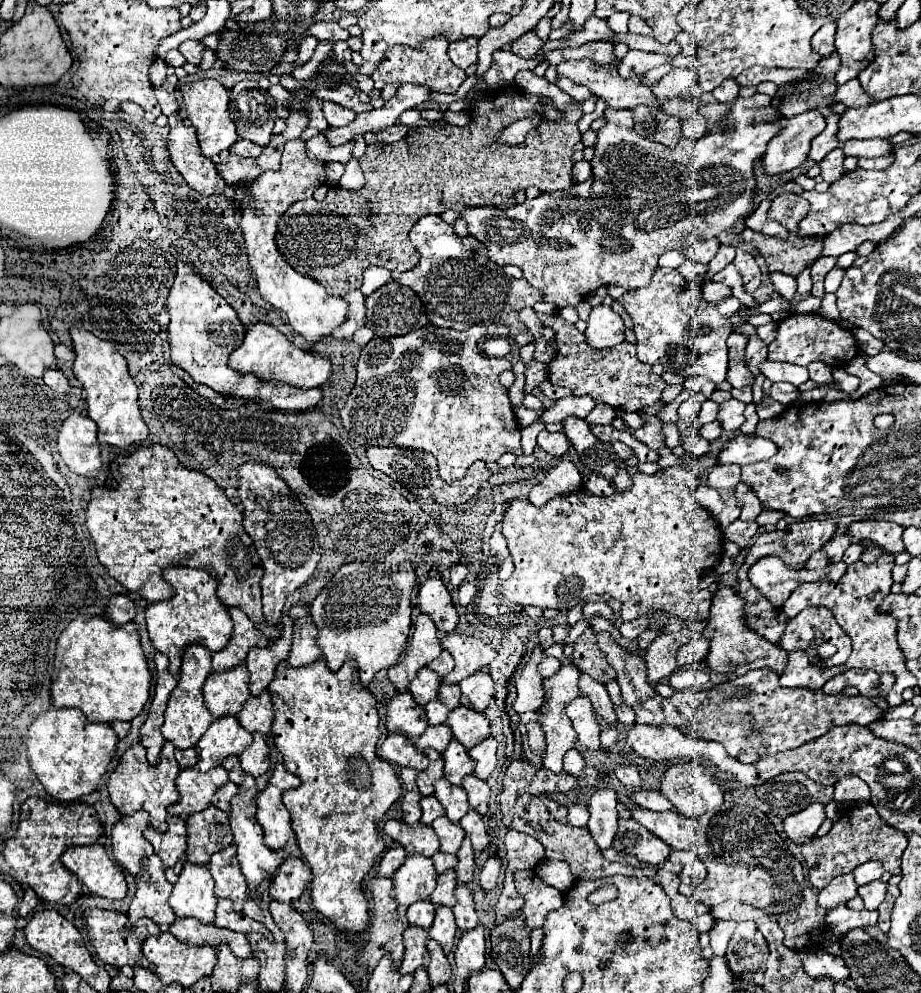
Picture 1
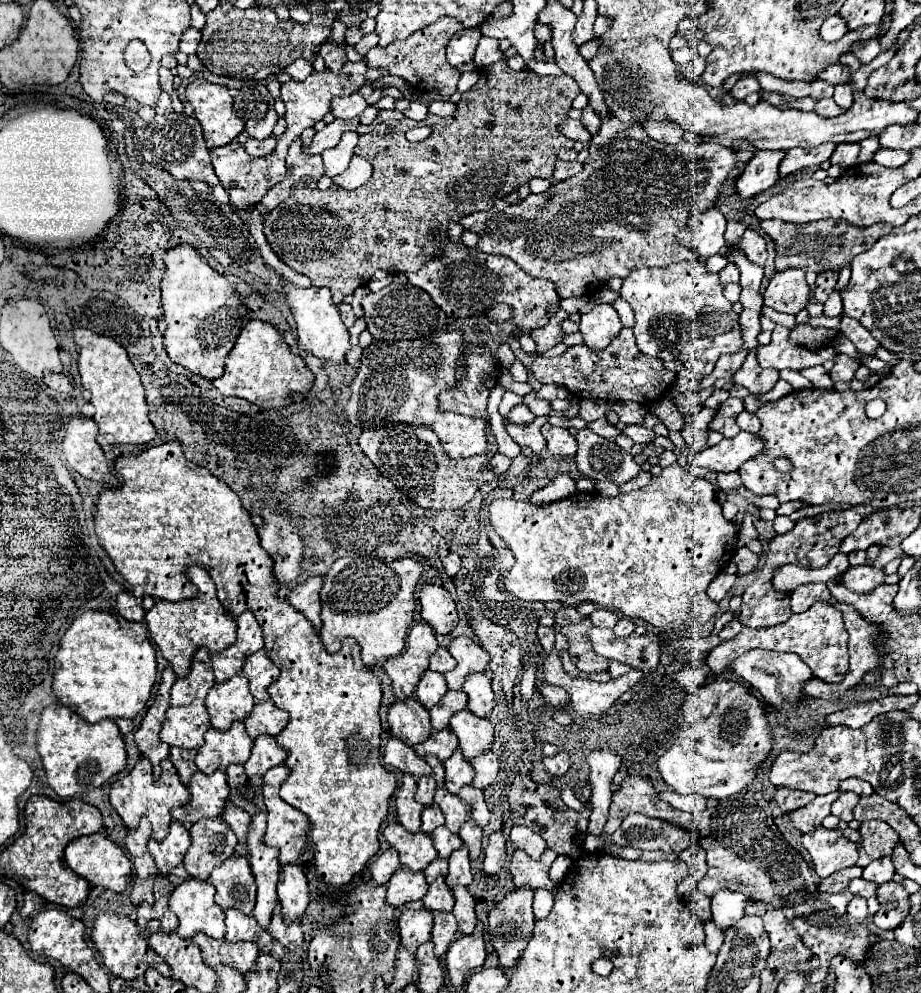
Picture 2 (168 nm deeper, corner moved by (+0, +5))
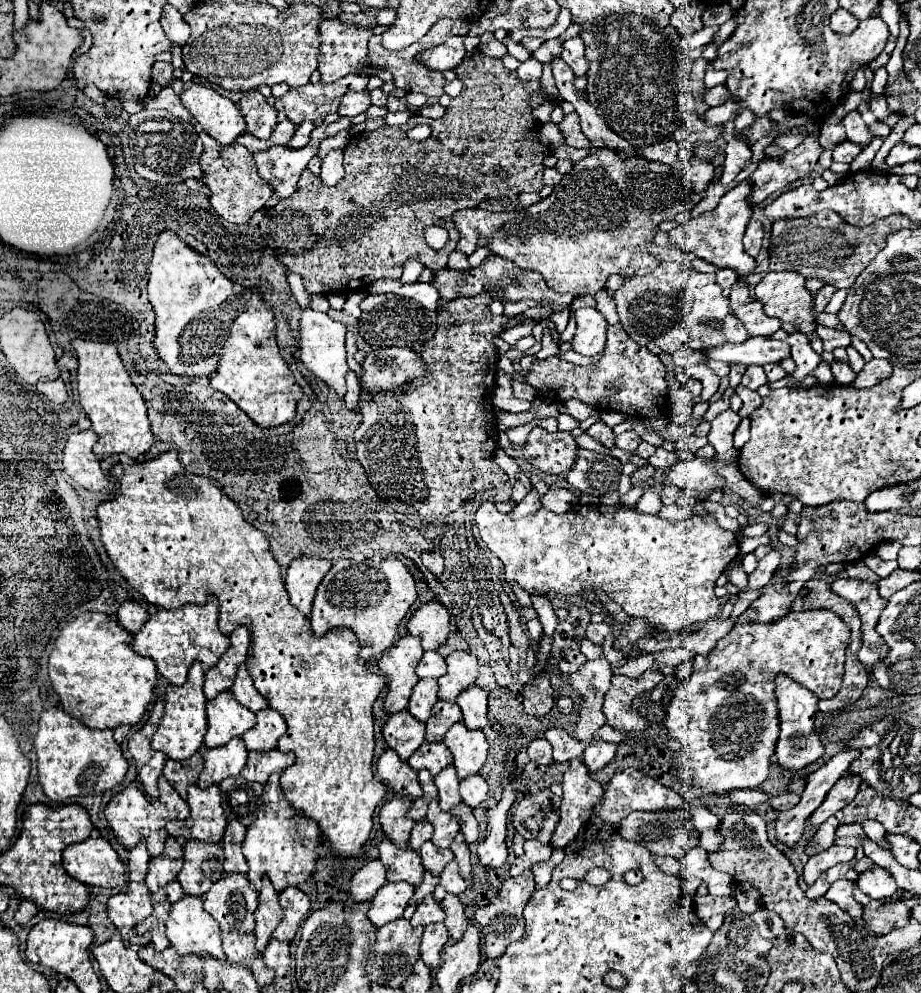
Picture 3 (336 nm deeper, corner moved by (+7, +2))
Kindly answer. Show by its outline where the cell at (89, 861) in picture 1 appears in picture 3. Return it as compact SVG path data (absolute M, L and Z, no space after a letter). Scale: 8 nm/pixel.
M102 837L68 845L62 853L62 865L70 877L84 885L106 889L122 889L126 885L126 867L112 845Z

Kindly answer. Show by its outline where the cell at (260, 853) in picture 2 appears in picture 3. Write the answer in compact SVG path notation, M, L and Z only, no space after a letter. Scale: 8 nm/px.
M264 879L262 883L262 889L258 893L258 909L256 909L256 929L254 929L254 935L256 935L256 951L262 955L264 953L264 947L268 945L268 941L272 939L272 933L274 929L278 927L278 923L282 921L282 911L280 911L280 905L278 905L278 895L272 887L272 883L268 883L268 879Z

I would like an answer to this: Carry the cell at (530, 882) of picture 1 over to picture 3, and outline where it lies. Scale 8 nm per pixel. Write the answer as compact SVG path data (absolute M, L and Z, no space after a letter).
M528 839L524 843L524 855L514 859L514 863L510 867L510 875L516 877L524 869L530 869L534 863L550 859L550 855L552 855L552 845L544 845L544 843L538 843L536 839Z

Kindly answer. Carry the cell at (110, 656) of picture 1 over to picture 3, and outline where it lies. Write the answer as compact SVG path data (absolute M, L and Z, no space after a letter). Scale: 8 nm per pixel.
M84 613L70 621L54 643L48 669L52 687L62 687L62 709L90 729L136 725L154 697L158 671L152 659L132 651L132 635L104 613Z

